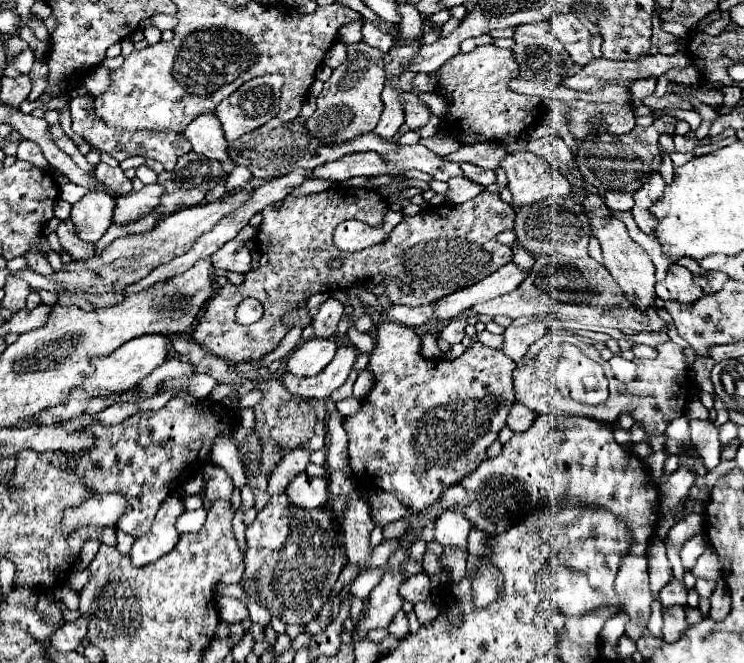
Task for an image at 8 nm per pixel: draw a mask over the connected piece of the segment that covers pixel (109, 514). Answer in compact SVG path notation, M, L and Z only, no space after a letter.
M93 494L79 508L65 510L63 516L63 532L73 532L85 524L89 526L115 526L117 518L125 514L125 506L129 498L125 494Z

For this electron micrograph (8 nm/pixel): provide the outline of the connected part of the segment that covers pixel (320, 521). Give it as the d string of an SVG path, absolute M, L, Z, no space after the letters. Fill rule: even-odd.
M285 492L271 496L271 502L267 502L265 510L259 510L257 518L247 524L247 560L243 576L245 592L261 606L269 608L271 614L281 616L287 624L309 624L321 610L321 606L327 602L329 592L333 590L345 564L345 550L339 544L339 532L333 522L335 518L331 508L301 510L289 506ZM253 580L259 582L259 588L251 586Z

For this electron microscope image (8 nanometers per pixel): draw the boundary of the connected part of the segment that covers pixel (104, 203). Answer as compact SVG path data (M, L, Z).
M89 192L71 208L71 218L77 224L79 238L99 240L111 226L115 200L105 192Z

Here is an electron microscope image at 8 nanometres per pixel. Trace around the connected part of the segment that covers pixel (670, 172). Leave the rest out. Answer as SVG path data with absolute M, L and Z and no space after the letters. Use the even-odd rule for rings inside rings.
M664 154L662 155L662 163L659 168L659 172L662 175L662 177L665 179L665 182L667 185L669 185L674 178L674 168L673 168L673 162L670 159L670 156Z

